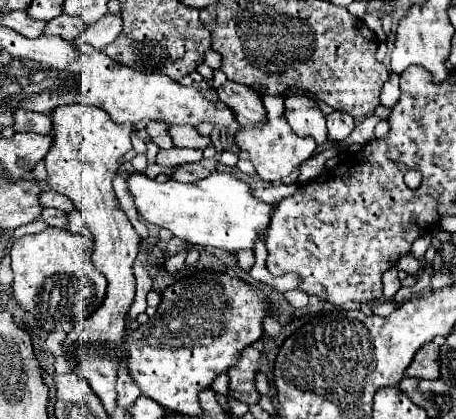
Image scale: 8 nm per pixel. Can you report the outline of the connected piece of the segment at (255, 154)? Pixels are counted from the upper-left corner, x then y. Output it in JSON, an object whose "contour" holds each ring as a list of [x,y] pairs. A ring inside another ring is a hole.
{"contour":[[[265,95],[263,105],[265,105],[265,111],[267,111],[267,121],[261,123],[261,125],[245,125],[245,127],[237,129],[235,143],[239,145],[241,151],[249,153],[249,161],[253,163],[257,175],[263,181],[273,183],[273,181],[281,181],[281,179],[289,177],[303,161],[313,157],[317,143],[313,141],[313,137],[299,137],[299,135],[293,133],[293,129],[285,121],[285,115],[283,115],[285,109],[283,109],[281,97]]]}

